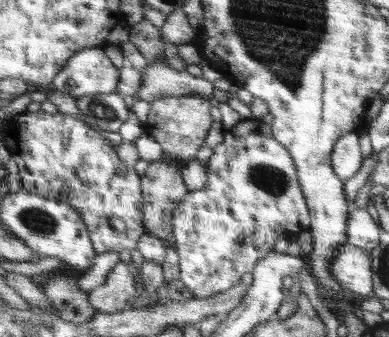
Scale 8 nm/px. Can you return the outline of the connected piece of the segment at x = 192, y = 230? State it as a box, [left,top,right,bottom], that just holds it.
[172,119,310,299]

